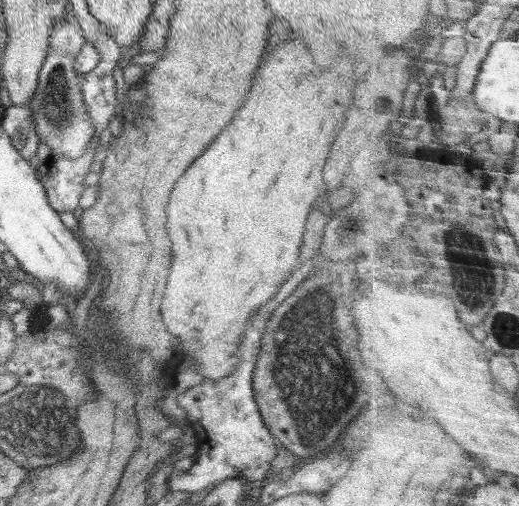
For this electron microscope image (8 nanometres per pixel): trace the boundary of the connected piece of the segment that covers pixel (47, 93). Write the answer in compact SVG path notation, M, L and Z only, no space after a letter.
M64 18L56 20L50 32L50 48L38 75L38 85L28 101L32 114L32 124L39 141L46 144L54 155L81 158L87 152L95 136L94 123L86 111L82 99L81 83L83 75L74 69L78 53L86 42L78 24Z

